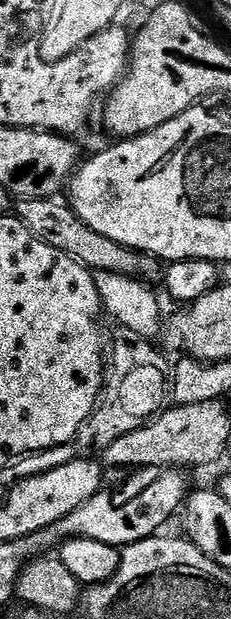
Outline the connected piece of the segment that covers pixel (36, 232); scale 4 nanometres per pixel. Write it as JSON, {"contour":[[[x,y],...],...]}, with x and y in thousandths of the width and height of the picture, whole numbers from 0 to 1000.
{"contour":[[[238,320],[182,323],[87,321],[74,330],[74,349],[113,362],[130,375],[177,391],[229,397],[247,404],[286,407],[294,414],[342,422],[346,426],[450,439],[524,439],[554,446],[615,449],[623,454],[667,454],[667,446],[697,439],[697,426],[675,415],[584,405],[576,401],[532,401],[511,388],[455,384],[455,378],[420,378],[286,328],[251,330]]]}

